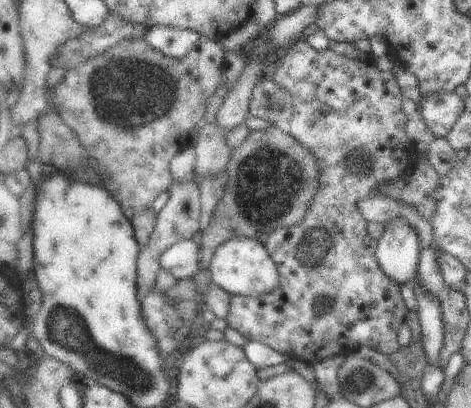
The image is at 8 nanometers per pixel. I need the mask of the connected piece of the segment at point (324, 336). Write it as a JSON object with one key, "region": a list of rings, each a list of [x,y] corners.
{"region":[[[302,39],[277,60],[275,67],[271,71],[271,75],[293,92],[291,100],[295,108],[291,118],[290,134],[316,153],[318,162],[326,168],[321,175],[321,179],[326,183],[320,187],[312,206],[309,208],[307,217],[301,223],[294,226],[280,227],[269,237],[265,237],[265,244],[270,254],[279,264],[282,275],[281,285],[272,294],[265,294],[261,297],[234,296],[231,302],[230,316],[227,321],[231,327],[242,333],[249,342],[258,341],[266,343],[273,347],[273,349],[288,355],[291,359],[304,360],[309,365],[323,363],[326,359],[341,354],[350,355],[351,353],[358,353],[365,346],[375,348],[386,354],[395,353],[402,348],[401,341],[399,341],[399,331],[401,331],[403,323],[407,322],[407,317],[410,314],[409,307],[405,303],[401,284],[391,279],[380,264],[380,260],[377,257],[380,249],[380,240],[371,237],[371,233],[369,233],[369,220],[364,216],[364,211],[360,208],[360,202],[369,196],[383,195],[383,193],[380,193],[383,184],[402,180],[406,175],[411,174],[411,170],[414,167],[419,165],[421,153],[419,153],[408,134],[408,123],[411,117],[407,117],[407,113],[403,111],[403,99],[405,95],[404,89],[400,86],[397,72],[394,68],[381,71],[381,67],[377,67],[377,63],[371,59],[361,59],[361,61],[349,59],[349,57],[340,55],[337,51],[333,51],[333,49],[327,48],[321,52],[317,51],[317,49],[311,47],[309,41]]]}

